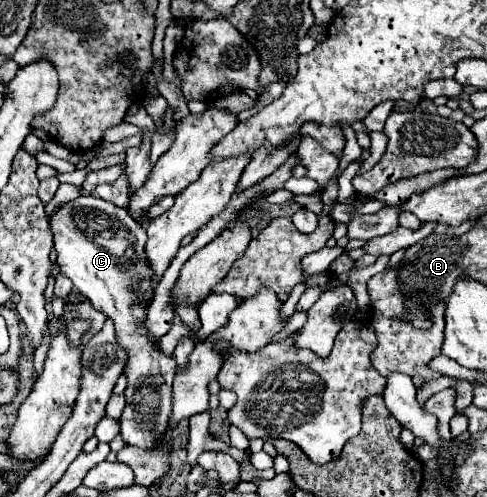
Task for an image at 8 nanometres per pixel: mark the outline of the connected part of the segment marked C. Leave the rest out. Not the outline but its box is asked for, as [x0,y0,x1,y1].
[49,195,175,449]

